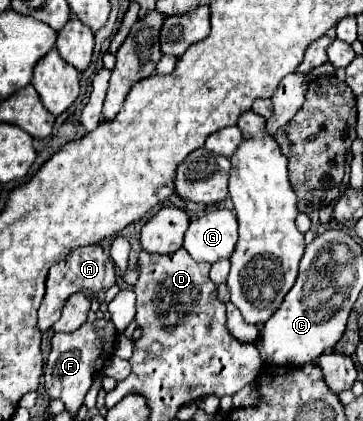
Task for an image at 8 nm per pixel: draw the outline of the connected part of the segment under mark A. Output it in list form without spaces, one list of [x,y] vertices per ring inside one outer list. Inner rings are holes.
[[[92,244],[92,246],[82,246],[82,248],[76,248],[74,252],[70,252],[62,262],[54,264],[48,272],[48,278],[46,278],[46,294],[44,294],[44,300],[42,300],[42,306],[38,308],[38,328],[42,332],[46,332],[58,318],[60,318],[60,312],[62,312],[62,306],[64,302],[68,300],[70,294],[74,292],[86,292],[86,290],[92,290],[98,298],[98,292],[100,290],[108,290],[110,286],[116,284],[116,270],[114,270],[114,264],[110,260],[110,256],[104,254],[104,250],[98,246],[98,244]]]

